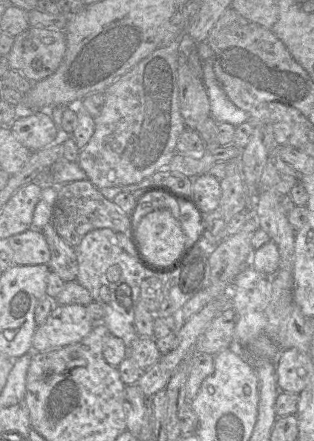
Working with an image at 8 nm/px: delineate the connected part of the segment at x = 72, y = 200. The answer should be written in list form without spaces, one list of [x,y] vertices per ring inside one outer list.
[[[77,180],[58,186],[57,199],[54,205],[51,223],[58,235],[69,245],[76,247],[90,231],[109,228],[127,233],[126,214],[113,202],[105,198],[90,180]]]

